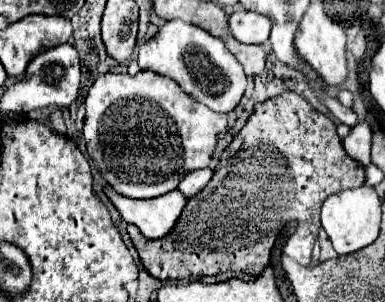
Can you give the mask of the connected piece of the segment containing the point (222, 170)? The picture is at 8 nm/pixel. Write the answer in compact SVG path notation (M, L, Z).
M283 92L281 96L257 104L255 112L243 126L243 130L235 136L235 140L225 148L221 154L221 162L213 174L213 180L207 188L203 188L197 196L187 200L185 214L181 214L181 220L177 222L175 230L161 238L161 240L149 240L141 236L139 228L129 224L127 232L139 250L139 258L147 272L159 280L197 280L203 276L215 276L219 272L237 270L237 272L249 272L253 274L253 216L255 206L277 206L283 208L285 216L289 220L297 220L295 234L285 244L285 254L297 260L299 264L311 262L313 244L317 240L317 232L321 228L319 222L319 208L323 200L331 194L337 194L347 188L357 188L365 182L363 166L355 160L349 160L345 156L341 138L335 132L335 124L317 110L311 108L309 102L305 102L295 92Z

